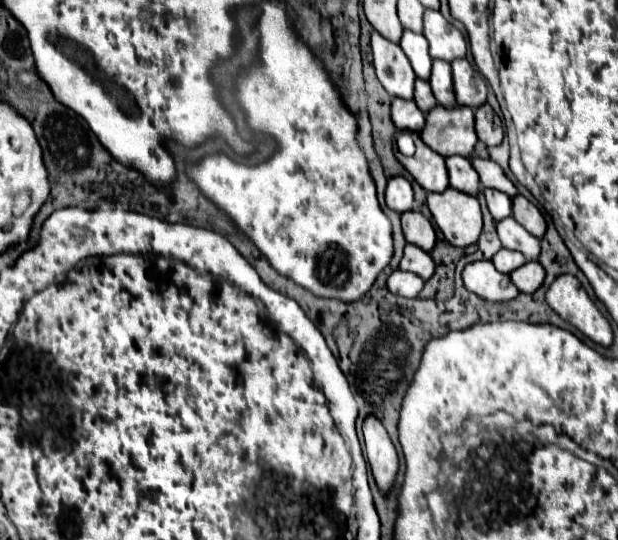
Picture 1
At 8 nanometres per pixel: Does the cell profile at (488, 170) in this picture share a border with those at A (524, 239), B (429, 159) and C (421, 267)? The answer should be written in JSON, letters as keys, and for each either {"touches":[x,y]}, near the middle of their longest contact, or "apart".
{"A":"apart","B":"apart","C":"apart"}

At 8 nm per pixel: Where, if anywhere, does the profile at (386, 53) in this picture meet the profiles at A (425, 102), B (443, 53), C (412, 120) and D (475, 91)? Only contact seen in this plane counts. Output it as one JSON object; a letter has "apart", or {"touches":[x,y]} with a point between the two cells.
{"A":{"touches":[413,88]},"B":"apart","C":{"touches":[402,98]},"D":"apart"}

